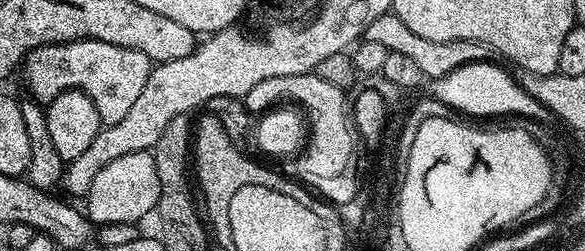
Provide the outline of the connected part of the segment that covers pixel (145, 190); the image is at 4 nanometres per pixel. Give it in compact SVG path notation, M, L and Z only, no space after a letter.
M146 150L123 154L123 158L115 158L115 162L103 166L95 182L91 182L91 190L84 197L83 208L97 226L119 222L137 224L144 216L150 215L153 200L157 200L157 171L153 169L151 154Z

